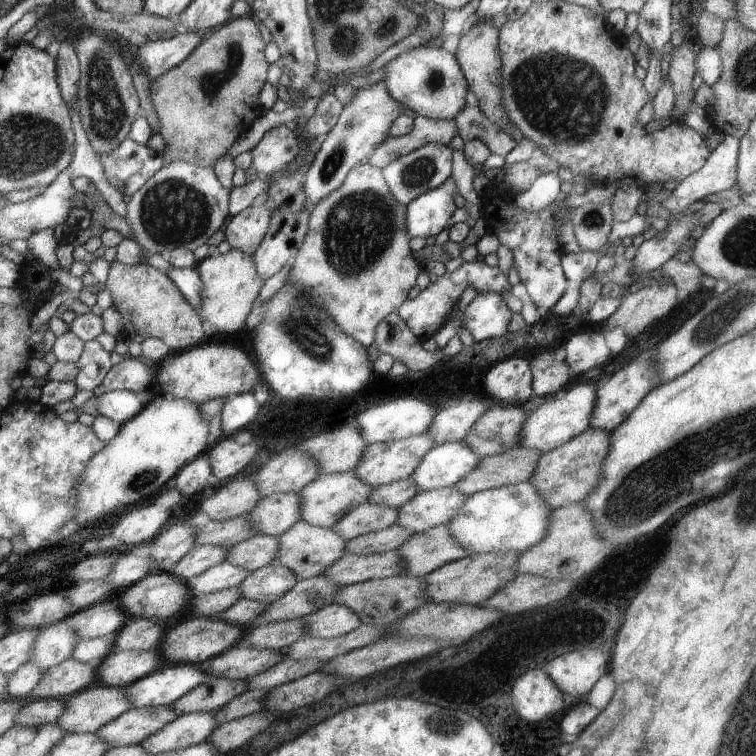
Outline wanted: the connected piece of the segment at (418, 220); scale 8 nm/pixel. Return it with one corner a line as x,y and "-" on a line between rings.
452,178
450,182
438,186
436,190
422,194
406,206
406,230
410,238
437,236
450,227
450,218
456,208
454,196
458,186

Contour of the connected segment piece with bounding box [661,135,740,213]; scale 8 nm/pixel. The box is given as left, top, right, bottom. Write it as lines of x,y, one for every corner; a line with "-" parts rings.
726,135
722,144
713,150
713,154
710,154
709,161
706,162
706,165
702,166
701,170
690,174
690,177
684,178
684,180
671,191
671,198
664,200
661,206
664,206
664,208
670,210
670,212
678,213
705,196
735,188
739,149
740,139

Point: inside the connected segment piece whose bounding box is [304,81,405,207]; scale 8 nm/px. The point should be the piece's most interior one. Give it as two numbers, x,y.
363,125

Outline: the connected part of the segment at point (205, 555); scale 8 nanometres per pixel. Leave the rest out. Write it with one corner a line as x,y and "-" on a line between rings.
196,545
182,560
172,565
167,573
188,581
207,572
212,566
226,561
230,548
224,546

